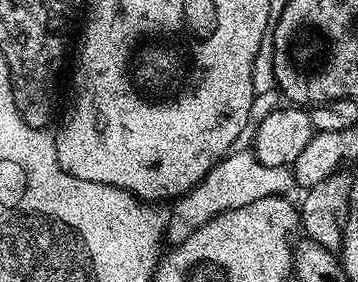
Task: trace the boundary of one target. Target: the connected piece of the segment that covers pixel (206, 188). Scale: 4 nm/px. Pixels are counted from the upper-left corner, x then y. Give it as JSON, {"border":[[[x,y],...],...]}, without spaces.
{"border":[[[232,151],[221,157],[216,166],[196,186],[175,198],[173,205],[176,206],[168,213],[166,241],[169,246],[182,244],[195,229],[202,227],[219,213],[258,203],[258,199],[287,194],[289,192],[287,189],[293,188],[291,168],[266,167],[266,163],[258,163],[252,152],[236,152]]]}

